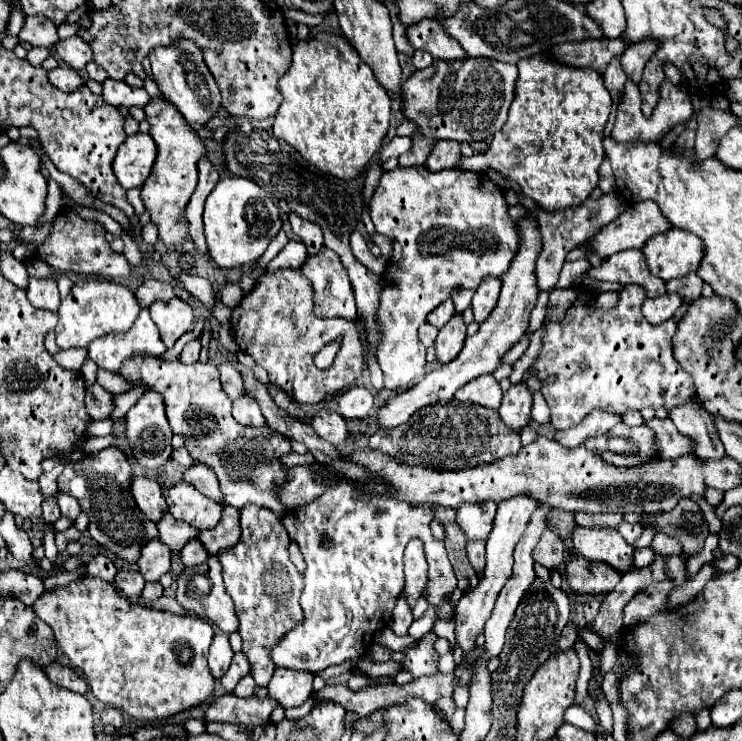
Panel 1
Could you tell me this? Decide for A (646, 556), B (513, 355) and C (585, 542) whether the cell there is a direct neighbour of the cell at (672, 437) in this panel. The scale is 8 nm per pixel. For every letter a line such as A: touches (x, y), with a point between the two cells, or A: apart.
A: apart
B: apart
C: apart

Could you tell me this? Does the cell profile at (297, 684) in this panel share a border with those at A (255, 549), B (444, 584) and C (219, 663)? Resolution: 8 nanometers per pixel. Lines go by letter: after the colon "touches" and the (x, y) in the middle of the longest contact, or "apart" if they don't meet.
A: touches (270, 678)
B: touches (294, 668)
C: apart

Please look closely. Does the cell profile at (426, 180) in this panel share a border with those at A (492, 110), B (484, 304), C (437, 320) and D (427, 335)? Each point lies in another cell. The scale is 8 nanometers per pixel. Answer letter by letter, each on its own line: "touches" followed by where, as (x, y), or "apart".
A: touches (411, 165)
B: touches (484, 278)
C: touches (435, 307)
D: touches (419, 337)

